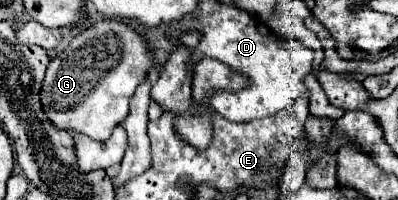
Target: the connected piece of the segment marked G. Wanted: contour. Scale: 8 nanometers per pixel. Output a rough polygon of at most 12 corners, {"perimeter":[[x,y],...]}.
{"perimeter":[[102,18],[50,62],[42,108],[104,142],[154,50]]}

